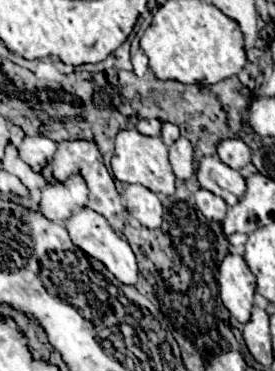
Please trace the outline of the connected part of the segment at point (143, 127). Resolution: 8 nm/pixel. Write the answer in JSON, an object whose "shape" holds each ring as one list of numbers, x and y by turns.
{"shape":[[139,120,137,122,137,132,145,136,159,136,161,134,161,122,159,120]]}

